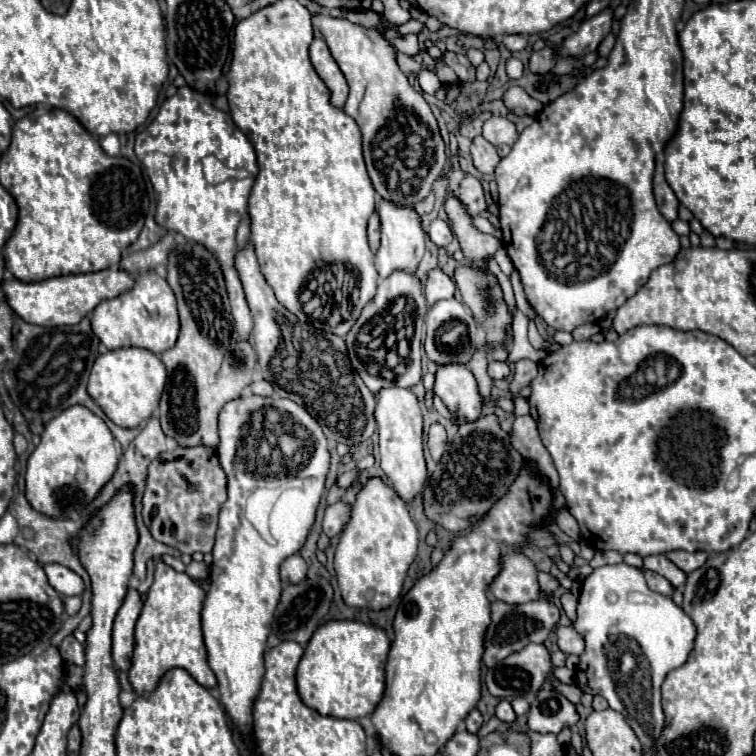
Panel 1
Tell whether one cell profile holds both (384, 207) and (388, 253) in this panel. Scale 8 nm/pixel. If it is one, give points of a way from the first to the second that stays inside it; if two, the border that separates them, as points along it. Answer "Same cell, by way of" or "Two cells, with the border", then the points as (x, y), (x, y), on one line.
Same cell, by way of (398, 229)

